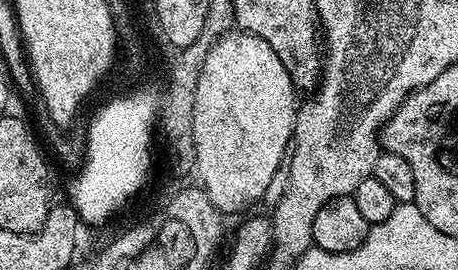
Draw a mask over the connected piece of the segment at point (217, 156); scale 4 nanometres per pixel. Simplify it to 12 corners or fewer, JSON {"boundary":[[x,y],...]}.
{"boundary":[[262,37],[209,49],[194,164],[224,215],[265,196],[298,93]]}

